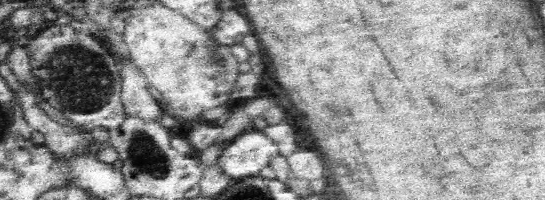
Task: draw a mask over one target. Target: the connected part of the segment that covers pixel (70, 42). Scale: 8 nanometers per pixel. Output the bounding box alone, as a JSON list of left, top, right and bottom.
[23,23,129,132]

